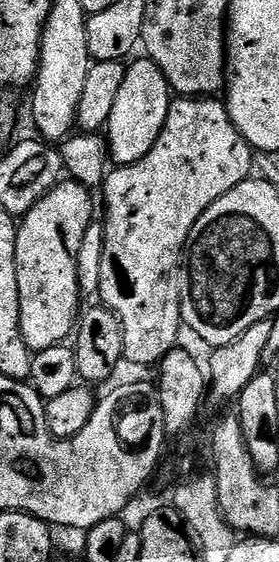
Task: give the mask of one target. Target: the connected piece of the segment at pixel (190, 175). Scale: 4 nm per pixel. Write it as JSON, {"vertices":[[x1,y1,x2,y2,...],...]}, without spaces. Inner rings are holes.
{"vertices":[[181,97,174,100,167,111,167,119,163,123,163,131,159,131,159,139,155,139,155,147,143,155,133,165,118,165,110,168,105,174,103,192,105,191,105,238,103,239,103,275,101,276,101,287,99,290,100,304,110,309,119,319,121,330,123,331,123,357,126,362,130,361,133,365,153,365,156,366,163,360,171,350,178,348,179,341,177,336,183,333,183,322,181,319,181,286,179,284,179,266,183,261,183,250,187,239,191,235,191,227,227,191,239,187,239,183,250,180,253,169,254,149,239,135,239,131,231,123,229,112,226,111,224,104,217,99,194,99,192,97]]}

